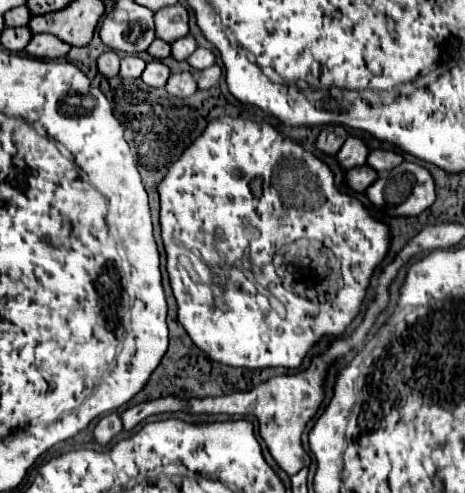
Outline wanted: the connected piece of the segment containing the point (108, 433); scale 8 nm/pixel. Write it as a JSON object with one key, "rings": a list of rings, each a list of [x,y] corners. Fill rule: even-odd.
{"rings":[[[106,414],[104,418],[100,418],[100,422],[96,424],[94,432],[92,432],[92,438],[96,444],[100,446],[106,446],[112,442],[114,436],[118,436],[122,430],[122,420],[118,414]]]}

